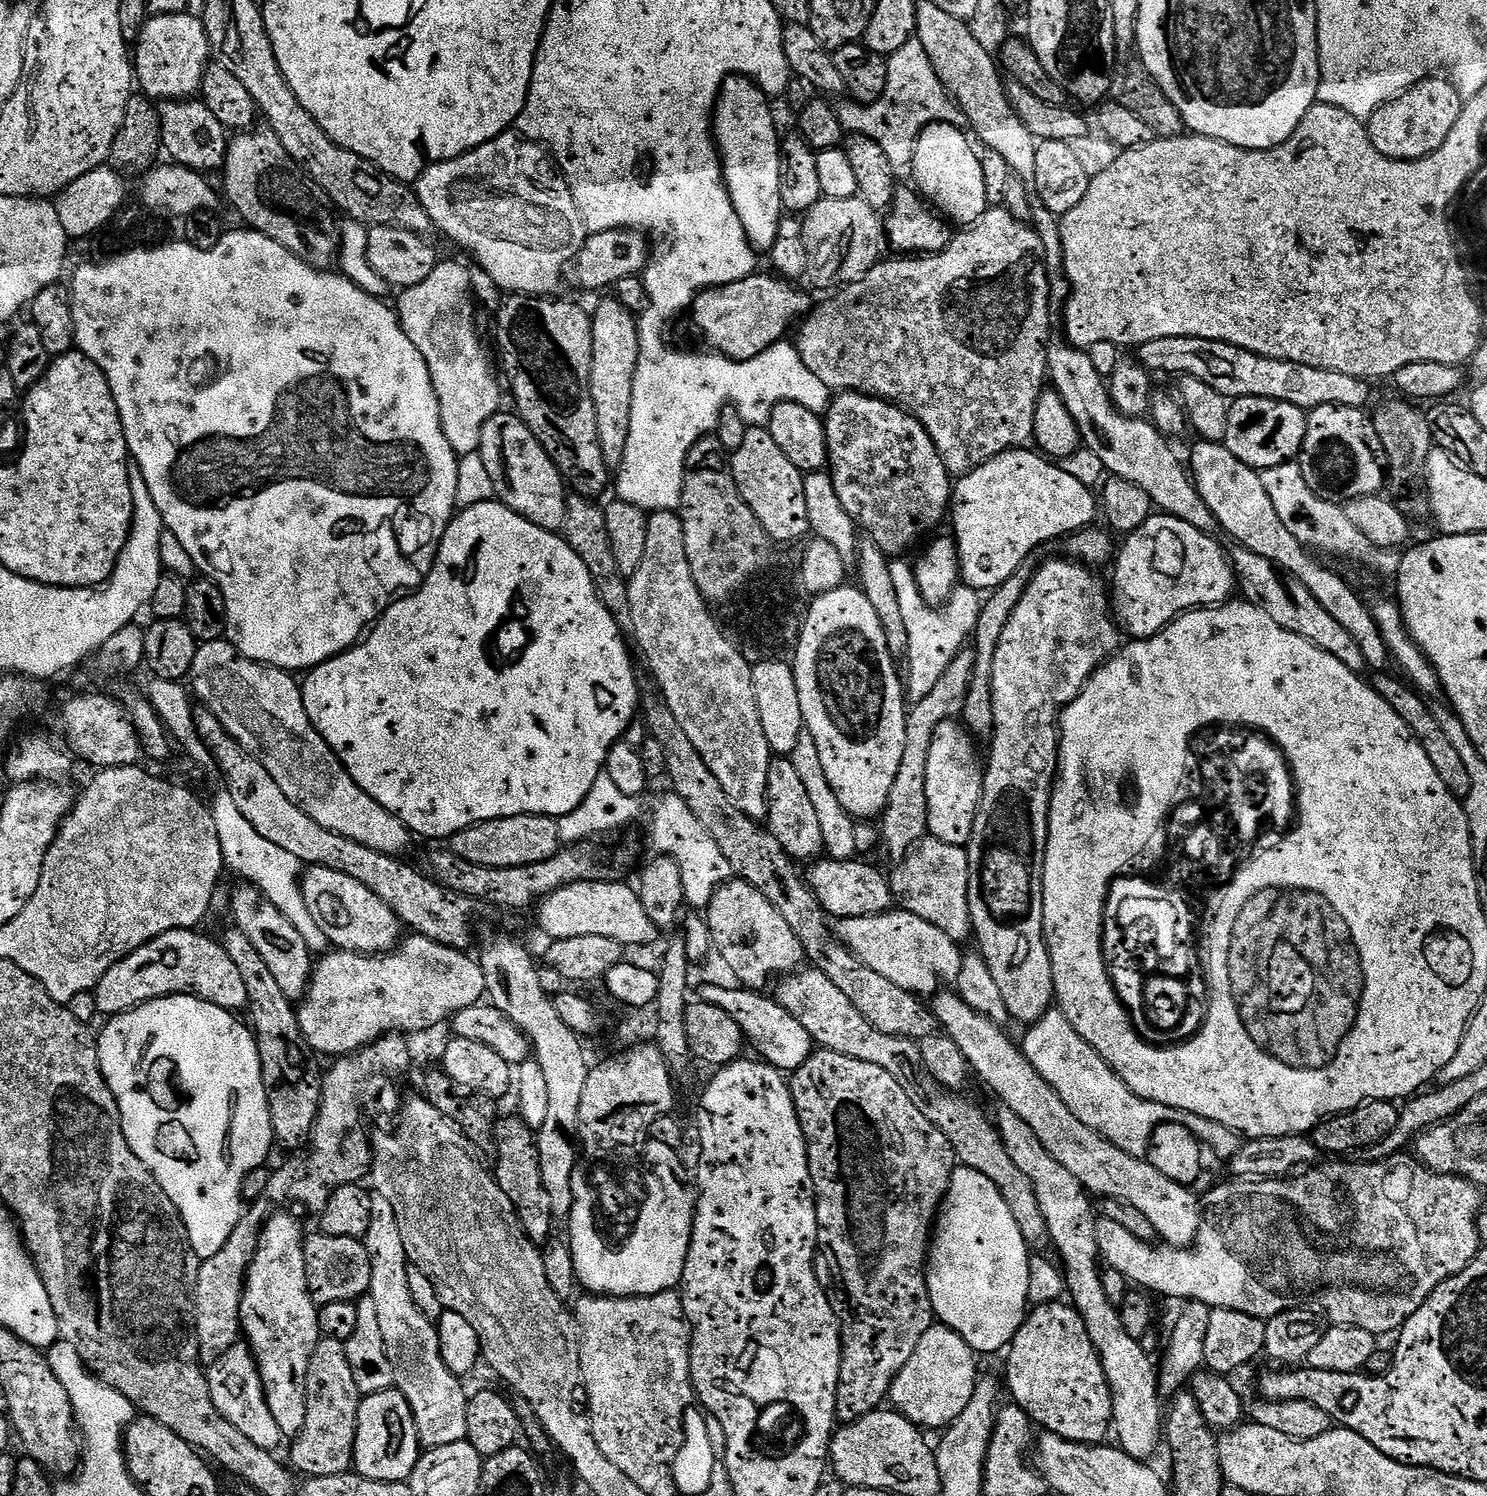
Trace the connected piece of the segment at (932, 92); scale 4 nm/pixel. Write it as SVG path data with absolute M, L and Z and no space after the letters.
M912 37L902 49L887 57L887 61L887 89L878 102L861 105L853 100L845 100L836 109L845 133L866 134L878 142L893 167L906 168L911 165L922 129L936 123L963 127L967 120L934 72L919 39Z

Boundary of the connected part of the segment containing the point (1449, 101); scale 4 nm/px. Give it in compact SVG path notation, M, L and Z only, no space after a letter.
M1440 74L1429 76L1427 80L1415 84L1413 88L1407 88L1398 98L1386 102L1367 120L1366 127L1370 134L1370 142L1374 142L1377 150L1386 154L1386 158L1391 160L1426 158L1430 154L1434 154L1434 150L1438 150L1438 146L1442 146L1442 142L1446 142L1446 134L1450 134L1450 130L1454 130L1454 122L1458 122L1458 114L1463 105L1462 93L1459 88L1452 85L1451 80Z

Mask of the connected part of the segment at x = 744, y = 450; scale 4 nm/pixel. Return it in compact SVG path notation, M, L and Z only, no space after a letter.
M749 427L742 446L731 453L730 463L742 502L750 506L754 518L762 522L762 530L766 530L773 542L777 545L792 544L811 533L806 494L802 491L805 473L800 472L798 466L786 458L786 454L782 454L782 449L778 447L778 442L774 442L767 427Z

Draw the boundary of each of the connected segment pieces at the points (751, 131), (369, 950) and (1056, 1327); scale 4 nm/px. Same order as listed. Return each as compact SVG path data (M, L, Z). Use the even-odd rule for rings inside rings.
M727 76L720 95L716 97L716 107L712 118L712 135L716 142L716 150L720 154L720 164L724 167L724 185L730 194L730 202L734 206L734 214L738 214L742 222L742 230L746 230L746 238L757 253L771 253L774 238L778 238L778 226L782 219L784 207L778 194L778 174L780 173L780 141L781 133L776 133L776 120L768 109L769 97L748 76Z
M309 867L303 873L300 889L306 902L306 910L310 910L314 922L326 934L329 945L341 952L361 952L364 956L379 956L391 952L401 943L402 925L394 910L366 890L362 882L350 878L350 874L342 874L329 868Z
M1055 1302L1049 1304L1037 1304L1024 1317L1024 1324L1018 1330L1018 1334L1012 1339L1011 1344L1006 1349L1006 1357L1008 1356L1008 1388L1006 1384L1006 1392L1010 1395L1011 1403L1020 1407L1023 1412L1028 1414L1029 1420L1033 1425L1039 1426L1044 1432L1052 1432L1055 1436L1066 1438L1070 1442L1078 1442L1079 1444L1104 1444L1107 1436L1110 1436L1110 1425L1112 1422L1112 1395L1108 1389L1106 1382L1106 1374L1102 1370L1102 1362L1098 1358L1098 1354L1094 1350L1094 1342L1090 1342L1090 1334L1086 1334L1086 1322L1082 1322L1080 1315L1076 1313L1075 1308L1068 1302Z

